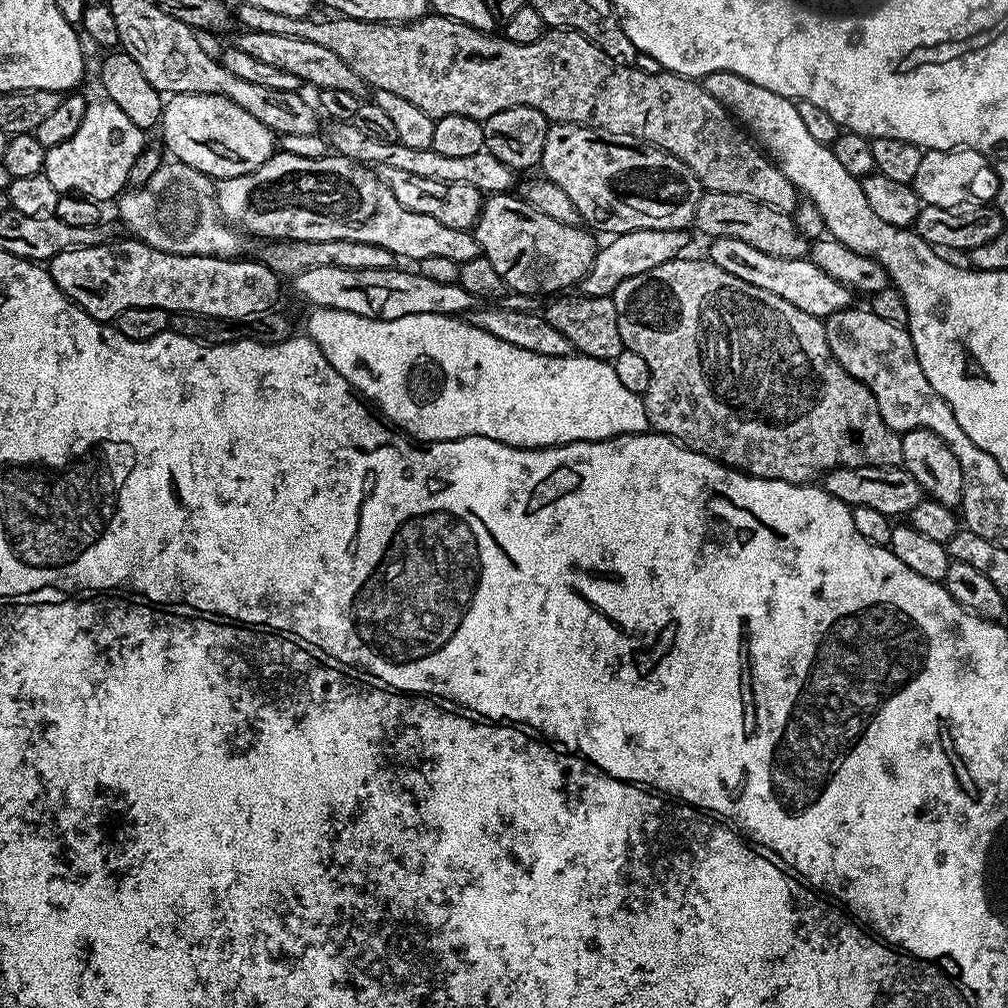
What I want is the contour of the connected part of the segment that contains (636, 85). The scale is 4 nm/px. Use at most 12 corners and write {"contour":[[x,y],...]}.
{"contour":[[429,14],[290,18],[434,118],[530,106],[630,134],[709,192],[798,190],[703,83],[615,64],[569,28],[519,44]]}

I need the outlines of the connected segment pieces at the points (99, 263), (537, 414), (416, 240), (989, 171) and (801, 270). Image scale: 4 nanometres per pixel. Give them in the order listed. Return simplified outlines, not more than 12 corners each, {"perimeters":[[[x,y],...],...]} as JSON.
{"perimeters":[[[141,240],[71,248],[52,281],[95,320],[130,306],[242,321],[277,307],[259,259]],[[311,309],[401,432],[550,448],[649,431],[611,363],[463,319]],[[277,150],[219,181],[241,233],[370,242],[412,262],[481,255],[371,167]],[[928,150],[911,186],[921,205],[991,205],[993,161]],[[715,237],[706,252],[726,274],[827,318],[853,289],[818,270]]]}

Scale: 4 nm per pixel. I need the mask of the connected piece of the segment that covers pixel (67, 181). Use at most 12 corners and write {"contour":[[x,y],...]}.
{"contour":[[107,98],[48,149],[54,190],[115,201],[146,132]]}

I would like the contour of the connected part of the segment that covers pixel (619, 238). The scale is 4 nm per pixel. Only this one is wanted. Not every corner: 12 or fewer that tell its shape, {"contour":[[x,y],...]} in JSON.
{"contour":[[621,231],[578,288],[611,296],[626,278],[681,255],[687,231]]}

